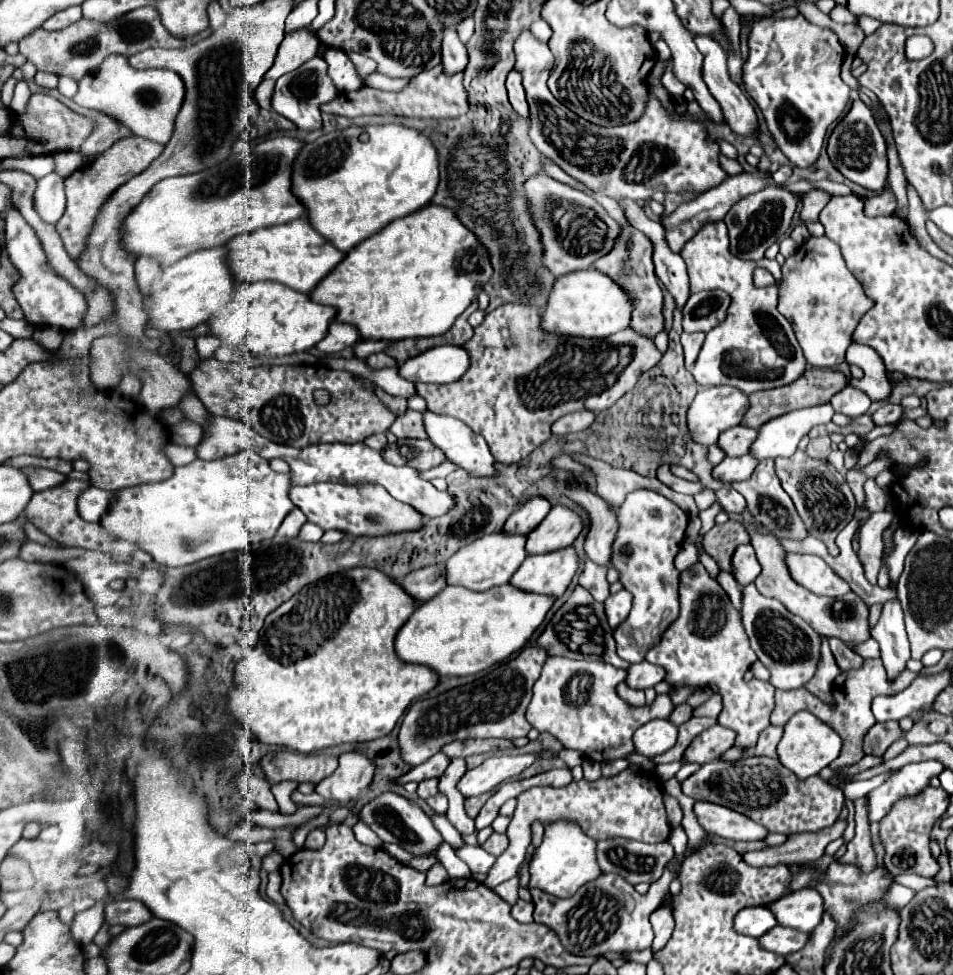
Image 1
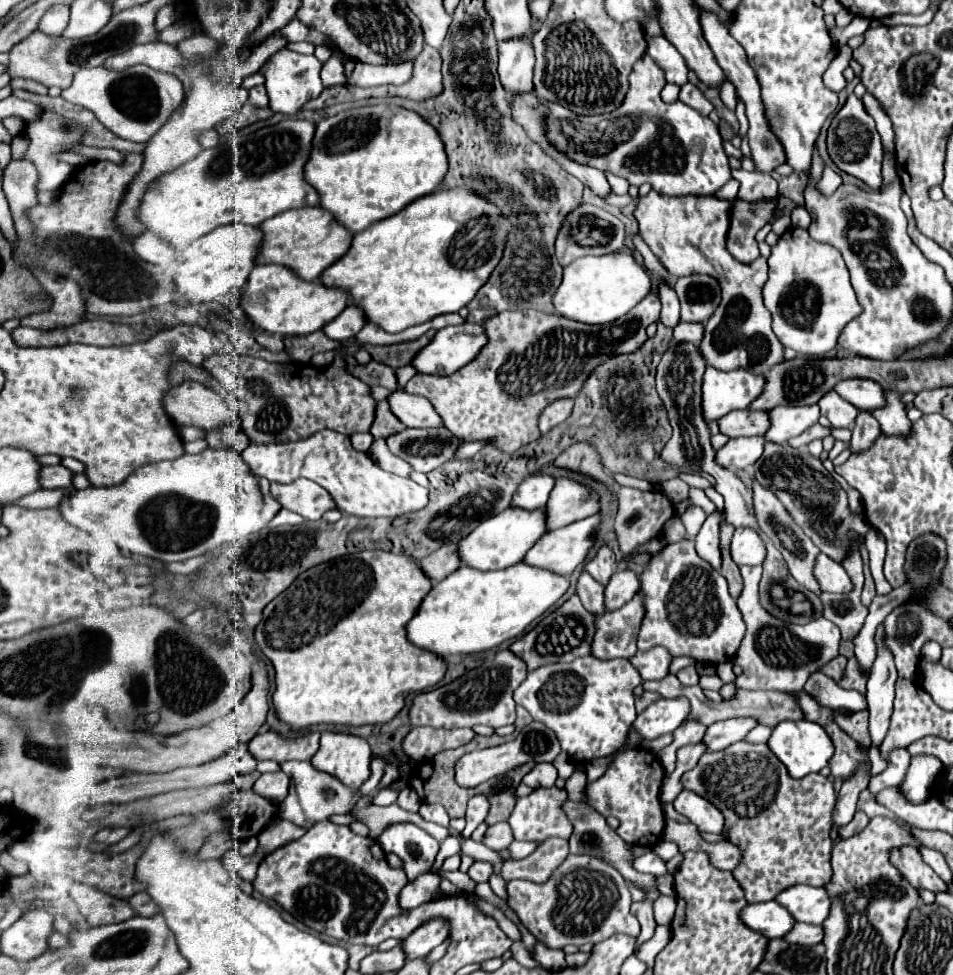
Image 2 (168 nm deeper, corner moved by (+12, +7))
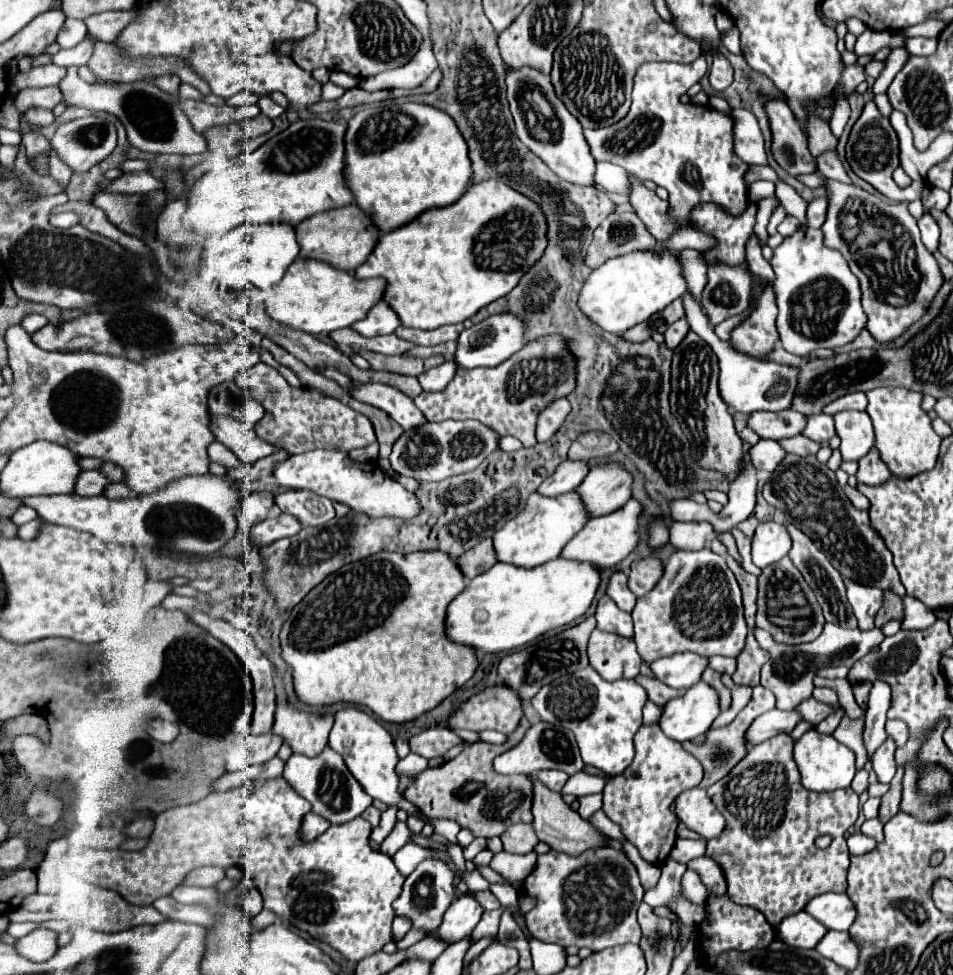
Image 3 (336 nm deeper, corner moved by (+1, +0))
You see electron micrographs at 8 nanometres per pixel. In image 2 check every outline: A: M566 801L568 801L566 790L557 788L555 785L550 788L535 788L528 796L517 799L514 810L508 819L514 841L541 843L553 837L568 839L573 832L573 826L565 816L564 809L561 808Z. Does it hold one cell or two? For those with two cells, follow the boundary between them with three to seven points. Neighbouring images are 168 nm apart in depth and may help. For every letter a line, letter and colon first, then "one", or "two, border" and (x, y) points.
A: one

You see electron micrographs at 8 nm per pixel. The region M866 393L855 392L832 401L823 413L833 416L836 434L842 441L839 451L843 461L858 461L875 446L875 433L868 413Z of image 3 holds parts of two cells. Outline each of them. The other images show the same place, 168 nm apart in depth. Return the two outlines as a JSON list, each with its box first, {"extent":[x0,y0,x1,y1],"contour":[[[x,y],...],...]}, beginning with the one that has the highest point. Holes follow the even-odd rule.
[{"extent":[823,393,868,416],"contour":[[[850,393],[833,400],[823,409],[823,413],[834,416],[837,412],[846,410],[866,411],[868,403],[866,393]]]},{"extent":[833,410,875,461],"contour":[[[846,410],[833,416],[836,434],[842,441],[839,451],[843,461],[858,461],[875,446],[873,425],[866,411]]]}]

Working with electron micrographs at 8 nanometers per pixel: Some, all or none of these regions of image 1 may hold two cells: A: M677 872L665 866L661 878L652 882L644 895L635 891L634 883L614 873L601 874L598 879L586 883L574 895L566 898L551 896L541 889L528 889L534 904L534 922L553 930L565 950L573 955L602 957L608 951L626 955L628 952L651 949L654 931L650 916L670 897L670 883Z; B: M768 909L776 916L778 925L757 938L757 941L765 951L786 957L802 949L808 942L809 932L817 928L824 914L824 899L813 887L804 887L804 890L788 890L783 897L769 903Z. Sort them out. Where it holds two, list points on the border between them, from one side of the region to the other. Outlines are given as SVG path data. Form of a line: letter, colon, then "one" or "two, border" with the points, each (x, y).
A: one
B: two, border (778, 924), (793, 928), (808, 933)

